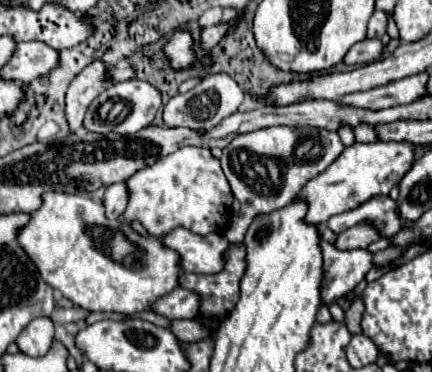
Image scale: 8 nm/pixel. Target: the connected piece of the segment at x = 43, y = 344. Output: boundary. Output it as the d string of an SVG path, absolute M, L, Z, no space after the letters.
M34 318L18 336L16 344L26 356L44 356L54 342L54 322L50 318Z

